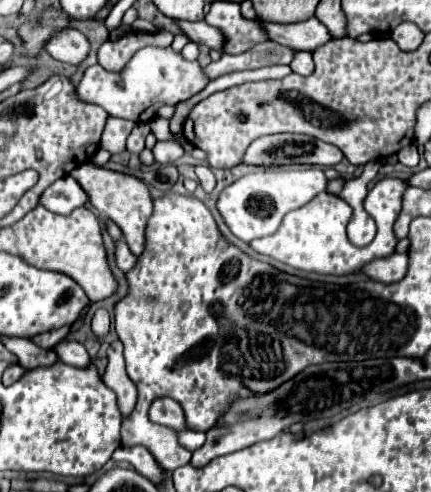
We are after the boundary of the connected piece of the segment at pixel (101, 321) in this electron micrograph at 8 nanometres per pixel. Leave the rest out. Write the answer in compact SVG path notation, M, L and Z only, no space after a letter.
M97 310L91 321L91 329L93 333L98 337L104 337L110 330L111 320L106 320L106 312L103 310Z

